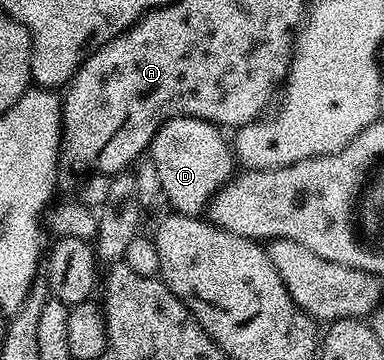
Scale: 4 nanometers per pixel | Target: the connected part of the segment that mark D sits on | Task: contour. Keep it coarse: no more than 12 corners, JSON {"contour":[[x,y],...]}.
{"contour":[[172,117],[150,158],[175,212],[203,214],[232,180],[210,121]]}

